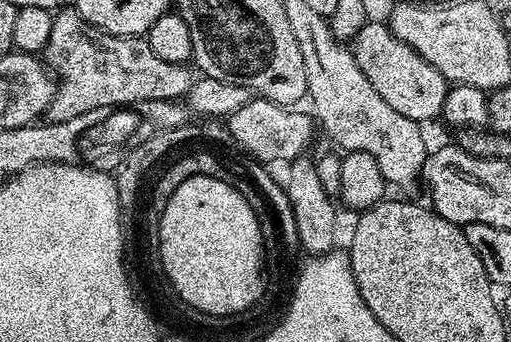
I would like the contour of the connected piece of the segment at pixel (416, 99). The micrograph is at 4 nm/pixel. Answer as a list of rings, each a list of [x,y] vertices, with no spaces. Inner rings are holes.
[[[366,22],[359,33],[351,41],[351,50],[359,69],[363,69],[363,77],[371,81],[371,89],[395,109],[395,113],[403,113],[403,117],[411,117],[416,123],[428,124],[428,119],[437,119],[443,109],[443,101],[447,97],[450,84],[411,45],[399,41],[389,27],[388,22]]]

